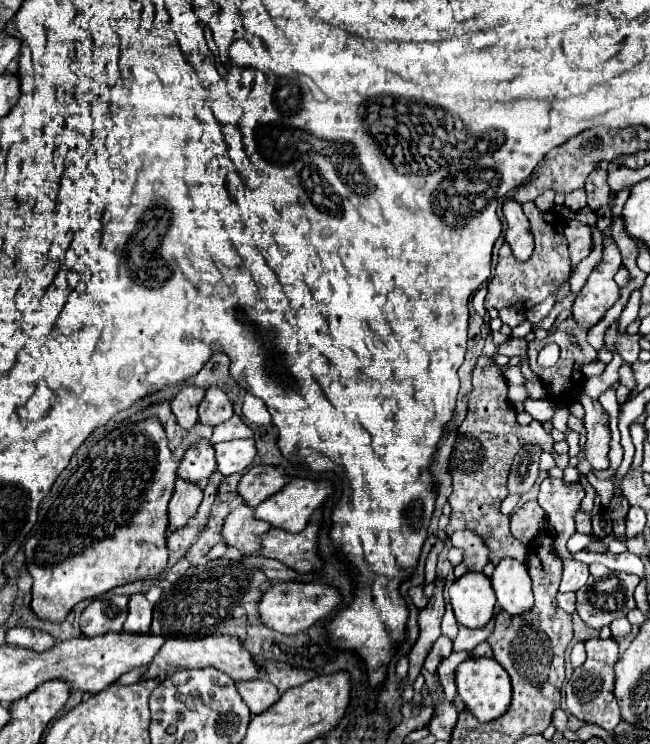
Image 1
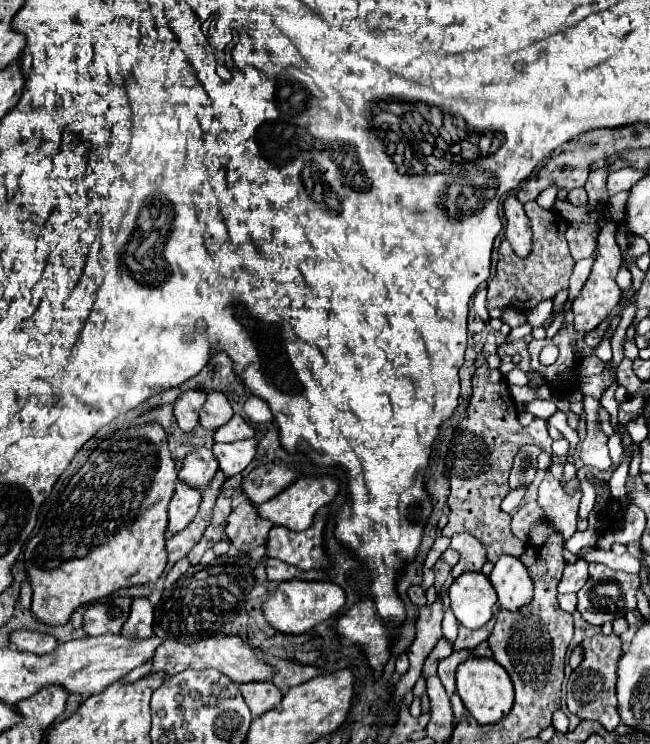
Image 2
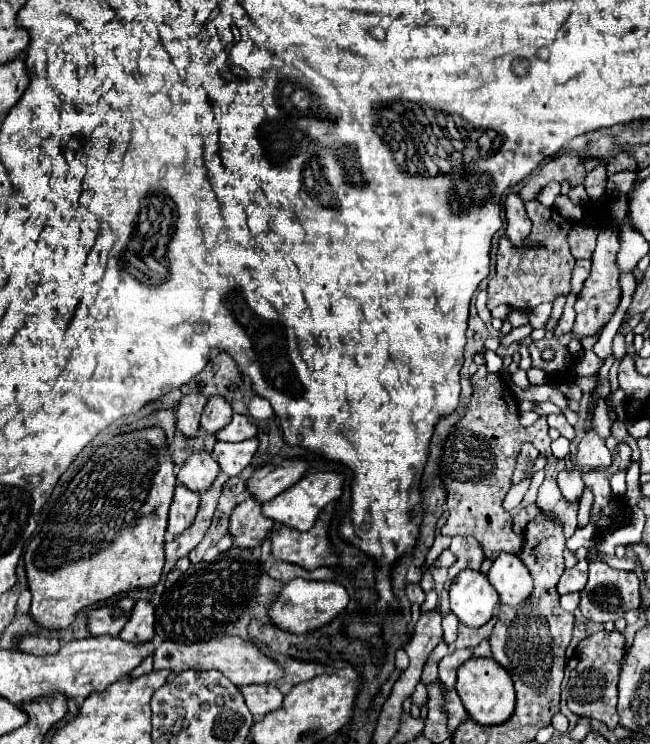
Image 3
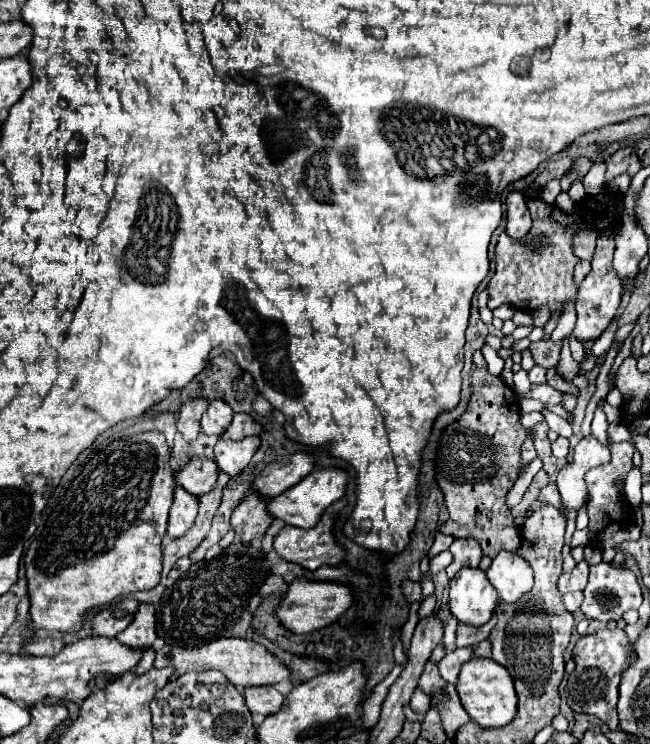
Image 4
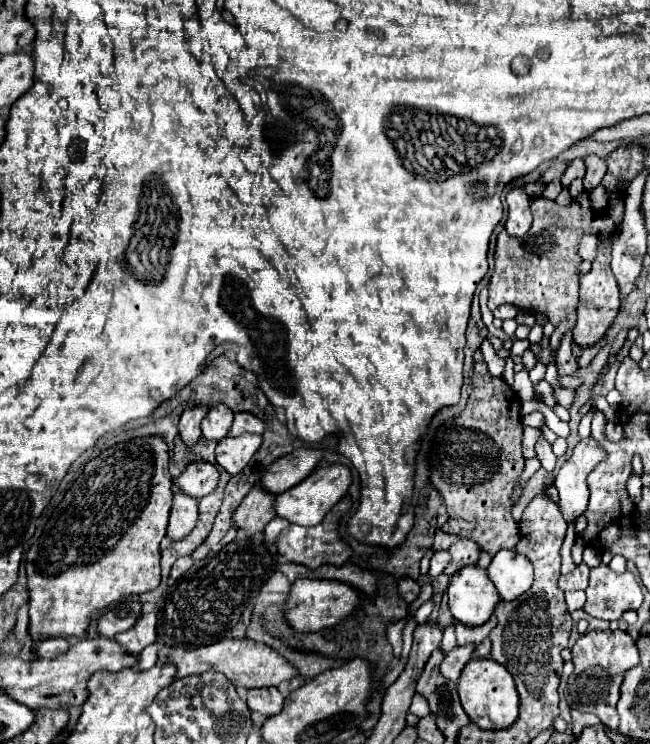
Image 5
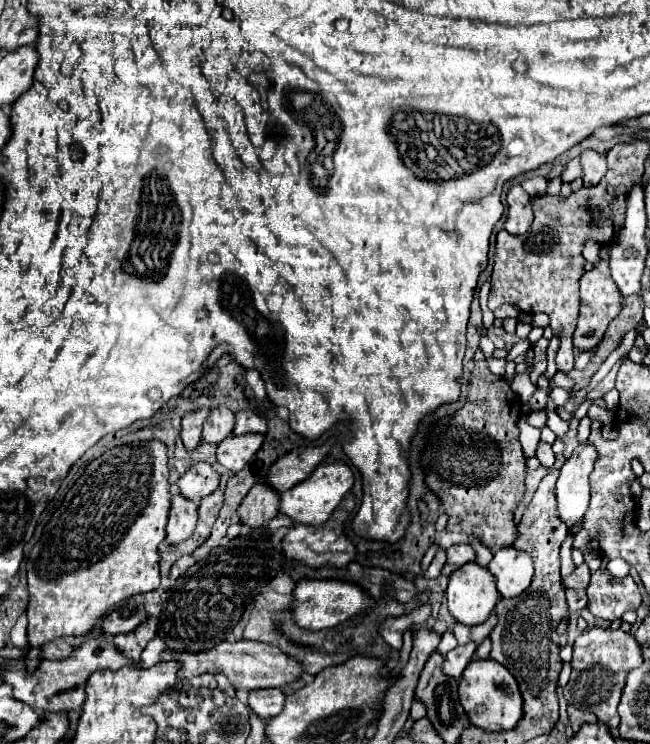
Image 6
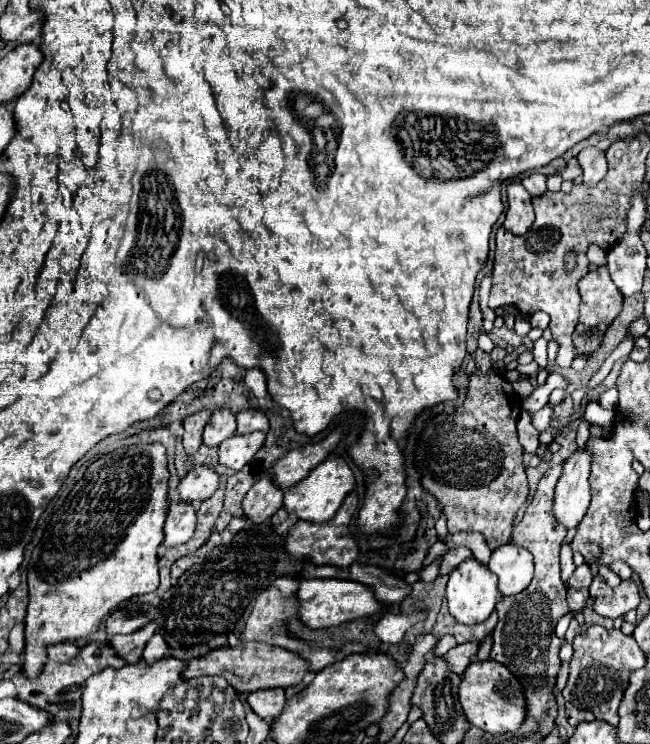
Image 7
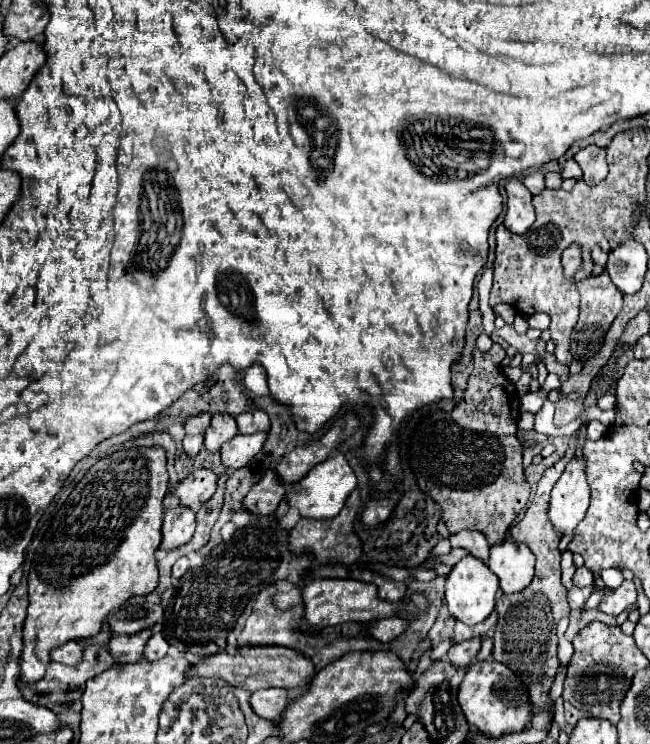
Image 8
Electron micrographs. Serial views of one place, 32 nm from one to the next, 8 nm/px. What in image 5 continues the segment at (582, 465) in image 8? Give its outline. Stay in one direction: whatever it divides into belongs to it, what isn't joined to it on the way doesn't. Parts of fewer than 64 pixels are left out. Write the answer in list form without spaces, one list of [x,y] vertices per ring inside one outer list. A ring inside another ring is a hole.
[[[580,440],[572,452],[572,458],[566,460],[566,464],[556,474],[554,486],[560,492],[558,506],[566,520],[576,520],[580,514],[584,514],[590,496],[586,476],[592,468],[596,468],[596,464],[606,460],[606,456],[608,454],[604,448],[600,448],[600,444],[596,444],[596,440]]]

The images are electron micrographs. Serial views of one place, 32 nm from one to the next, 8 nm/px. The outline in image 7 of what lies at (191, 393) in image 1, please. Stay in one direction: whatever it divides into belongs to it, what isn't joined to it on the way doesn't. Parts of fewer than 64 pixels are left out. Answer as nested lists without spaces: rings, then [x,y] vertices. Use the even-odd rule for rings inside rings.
[[[202,410],[202,412],[196,412],[196,414],[190,414],[184,418],[184,450],[188,454],[194,454],[200,444],[202,444],[202,430],[204,430],[204,424],[208,422],[208,416],[212,412],[208,410]]]

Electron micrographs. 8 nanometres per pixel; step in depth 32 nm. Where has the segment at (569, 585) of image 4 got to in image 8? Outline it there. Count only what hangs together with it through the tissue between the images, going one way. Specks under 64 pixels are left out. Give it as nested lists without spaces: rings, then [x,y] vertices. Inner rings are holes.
[[[580,566],[576,568],[574,576],[572,576],[572,584],[574,586],[590,586],[594,582],[594,574],[586,568],[586,566]]]

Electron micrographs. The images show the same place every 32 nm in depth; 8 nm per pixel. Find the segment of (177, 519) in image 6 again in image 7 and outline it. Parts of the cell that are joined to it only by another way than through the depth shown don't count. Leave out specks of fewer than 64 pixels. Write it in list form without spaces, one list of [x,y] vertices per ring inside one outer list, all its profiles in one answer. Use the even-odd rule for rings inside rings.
[[[172,500],[166,526],[164,526],[164,546],[180,546],[188,542],[196,528],[196,508],[184,500]]]

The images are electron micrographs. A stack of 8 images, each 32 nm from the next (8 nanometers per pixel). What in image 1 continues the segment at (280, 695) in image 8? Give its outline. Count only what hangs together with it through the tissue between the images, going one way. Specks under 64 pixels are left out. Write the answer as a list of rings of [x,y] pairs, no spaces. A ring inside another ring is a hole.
[[[240,680],[240,682],[236,682],[236,688],[238,688],[238,694],[242,696],[242,700],[248,704],[252,714],[264,712],[280,696],[278,688],[268,680]]]

